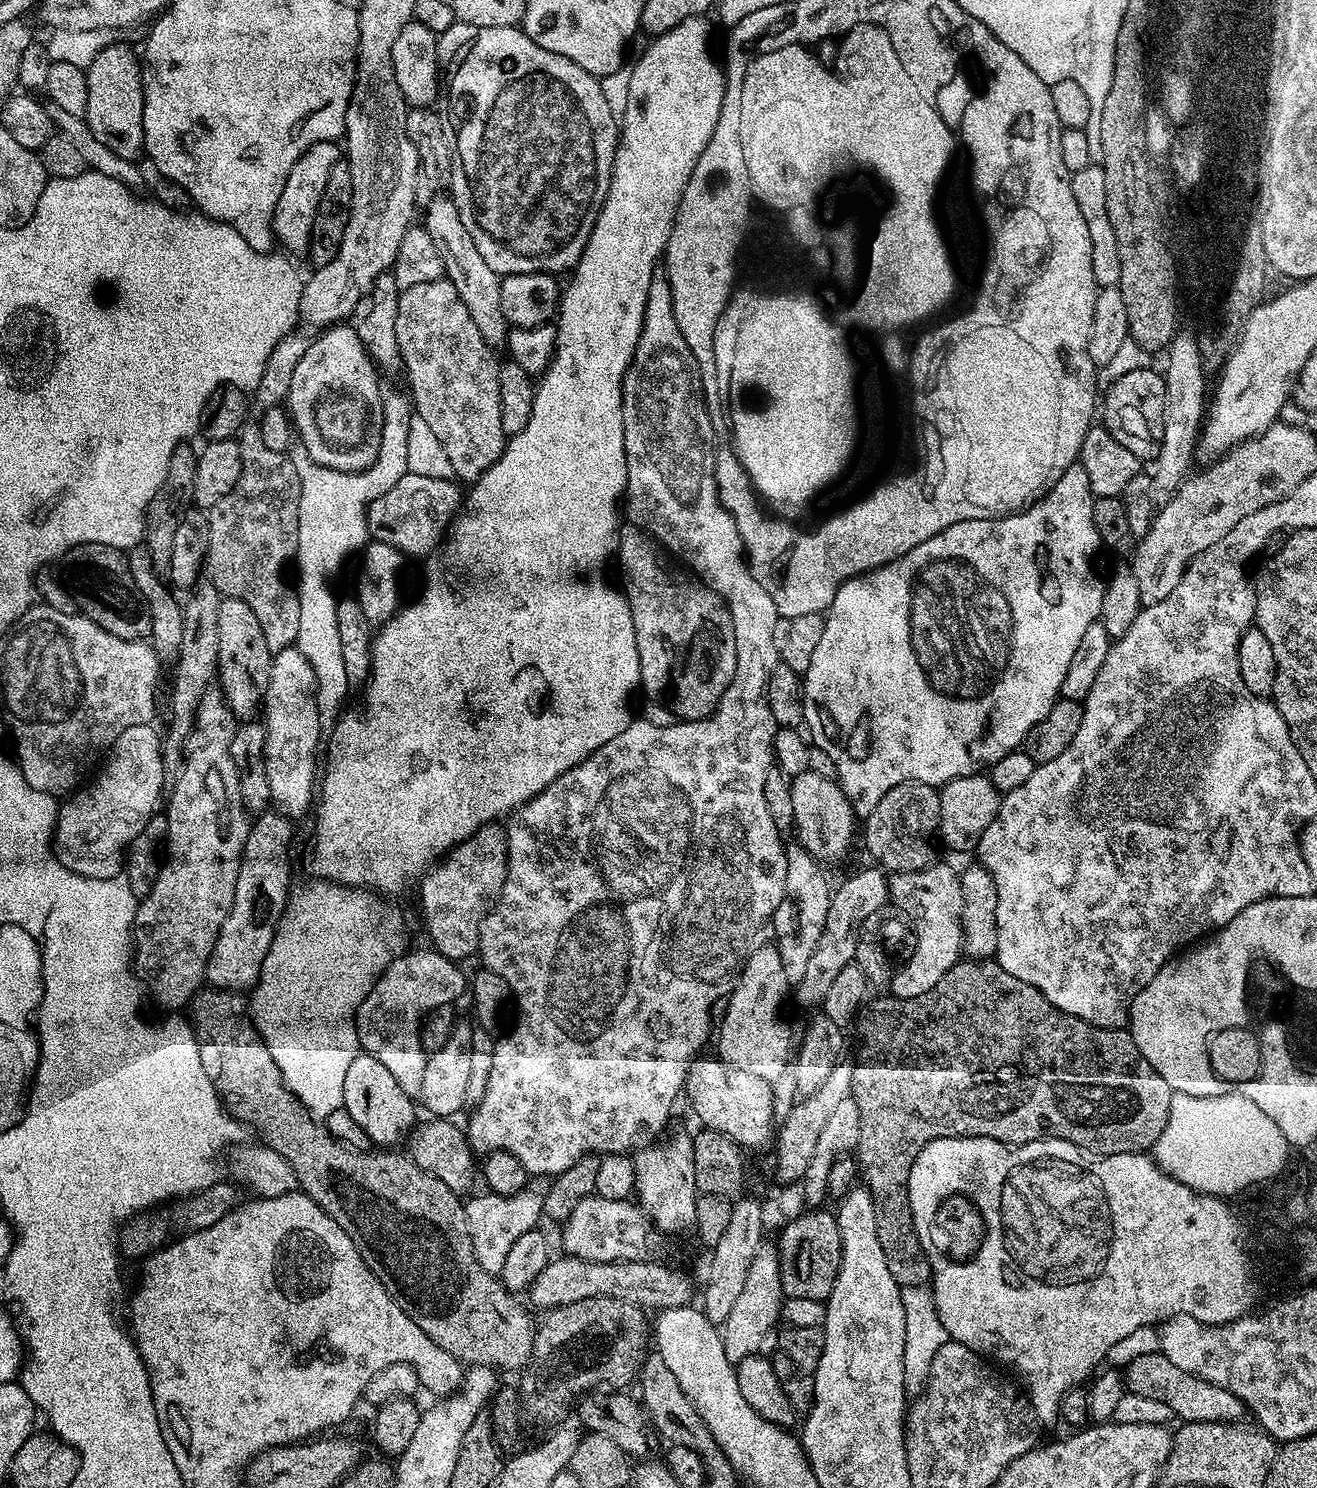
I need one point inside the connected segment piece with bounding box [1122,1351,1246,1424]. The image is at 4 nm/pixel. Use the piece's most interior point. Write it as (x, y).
(1192, 1399)

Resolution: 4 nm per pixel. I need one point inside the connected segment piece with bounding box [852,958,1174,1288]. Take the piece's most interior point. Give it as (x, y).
(984, 1054)

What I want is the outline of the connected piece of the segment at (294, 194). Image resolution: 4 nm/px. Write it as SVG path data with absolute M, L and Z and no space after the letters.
M323 140L310 146L310 150L306 150L306 154L302 154L302 158L298 158L298 162L294 162L294 170L290 170L290 174L286 174L286 186L282 186L278 206L274 206L274 214L270 221L271 235L278 241L279 247L281 244L285 248L281 248L285 253L307 253L318 202L322 202L322 190L326 190L330 170L338 163L341 156L342 148L337 141Z

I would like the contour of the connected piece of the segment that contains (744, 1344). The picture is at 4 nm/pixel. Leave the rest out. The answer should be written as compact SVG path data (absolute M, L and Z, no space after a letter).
M761 1244L758 1254L754 1254L754 1262L750 1262L750 1270L746 1270L742 1294L738 1294L734 1310L730 1310L730 1318L722 1326L722 1339L729 1362L739 1362L747 1356L757 1355L761 1351L760 1343L767 1338L768 1331L775 1326L776 1320L778 1324L781 1319L785 1294L780 1277L780 1254L770 1244Z

